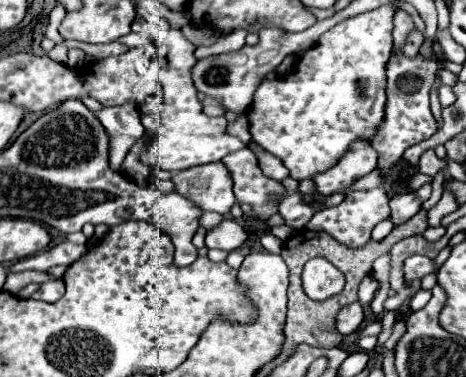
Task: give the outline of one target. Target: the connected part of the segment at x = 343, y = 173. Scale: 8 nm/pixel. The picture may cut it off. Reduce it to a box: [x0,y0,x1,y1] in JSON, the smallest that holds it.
[315,143,377,195]

